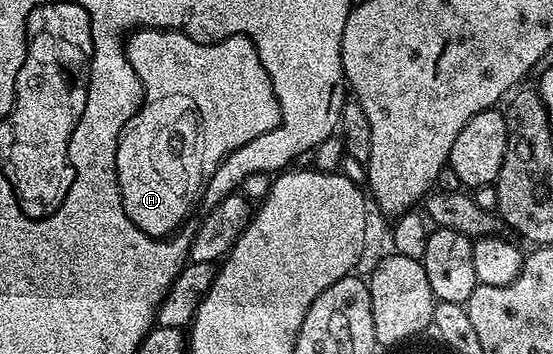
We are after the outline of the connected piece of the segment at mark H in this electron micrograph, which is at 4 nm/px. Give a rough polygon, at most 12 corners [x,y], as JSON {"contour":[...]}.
{"contour":[[137,28],[126,216],[185,225],[230,152],[280,125],[244,34]]}

